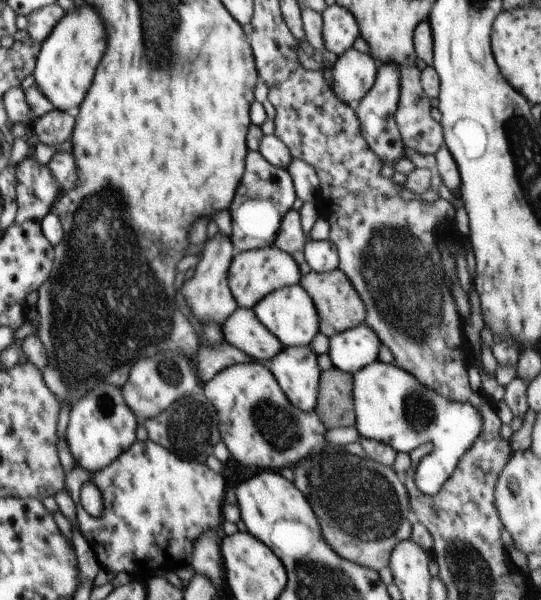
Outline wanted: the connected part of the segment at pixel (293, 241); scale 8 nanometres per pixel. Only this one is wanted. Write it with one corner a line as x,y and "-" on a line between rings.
292,208
284,215
273,244
291,255
303,250
306,244
306,232
302,228
299,211

